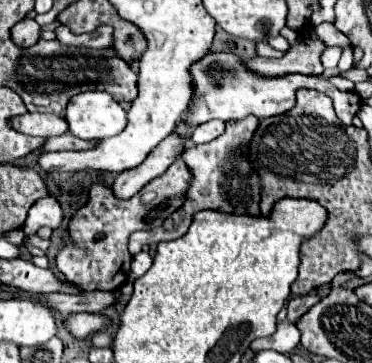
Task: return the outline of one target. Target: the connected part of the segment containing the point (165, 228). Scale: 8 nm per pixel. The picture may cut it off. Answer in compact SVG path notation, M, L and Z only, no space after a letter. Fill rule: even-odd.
M249 115L249 117L239 119L239 121L227 121L223 135L219 135L217 139L213 139L209 143L187 147L181 153L181 159L193 171L193 183L187 191L185 205L179 211L175 211L173 215L169 215L161 227L151 229L151 231L141 231L139 235L133 233L129 237L131 255L139 253L145 245L171 241L171 239L185 235L185 231L189 229L189 223L193 219L193 213L197 213L201 209L219 209L219 211L229 211L229 213L239 211L239 213L251 213L251 215L259 213L261 187L257 183L257 175L253 175L253 169L245 159L247 143L249 143L253 131L257 129L257 125L259 125L259 119L255 115Z

